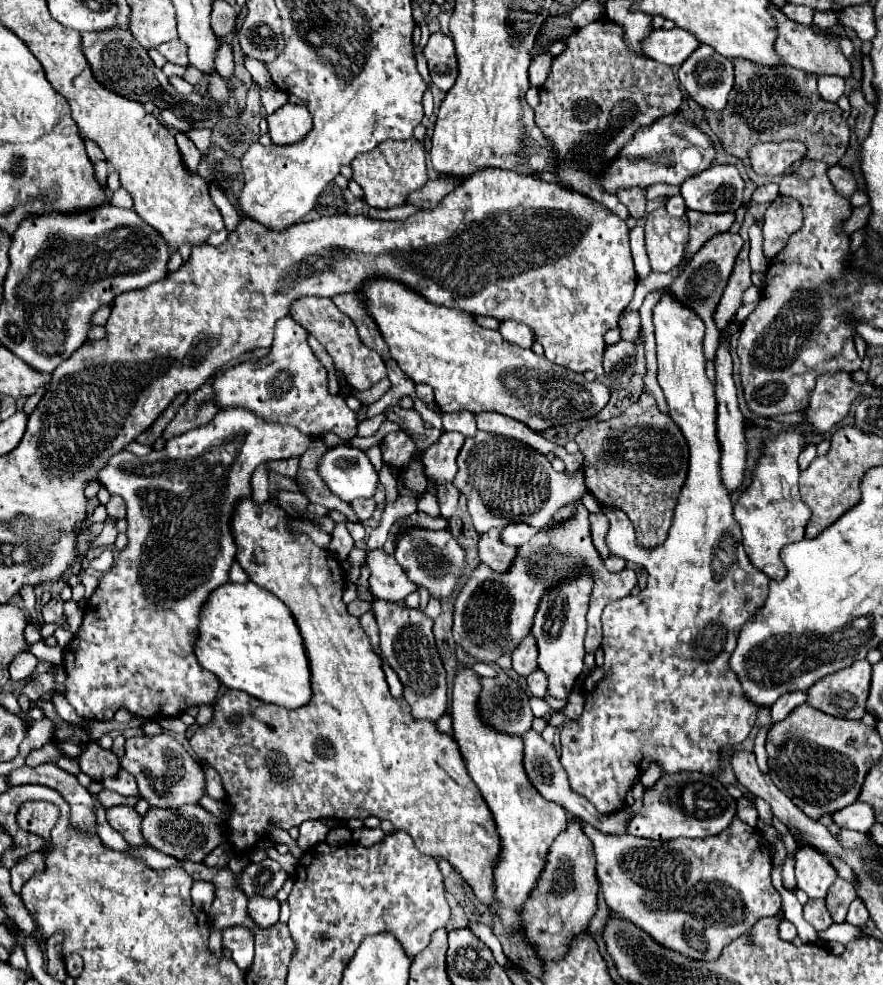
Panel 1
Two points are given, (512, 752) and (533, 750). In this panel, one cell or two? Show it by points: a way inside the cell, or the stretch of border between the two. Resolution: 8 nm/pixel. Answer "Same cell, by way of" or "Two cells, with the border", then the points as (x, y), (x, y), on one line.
Two cells, with the border (521, 737), (524, 742), (523, 766), (530, 783), (547, 802), (553, 801), (557, 803), (562, 809), (567, 811), (570, 817)

